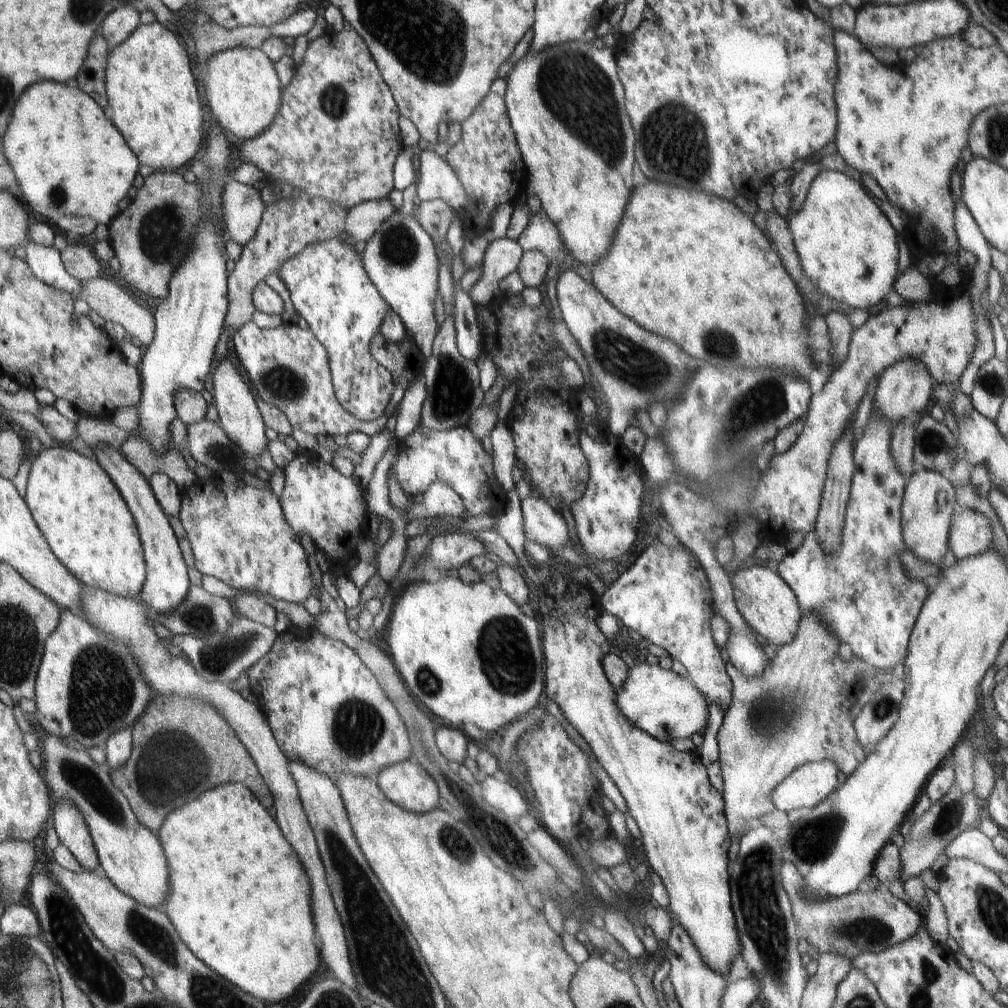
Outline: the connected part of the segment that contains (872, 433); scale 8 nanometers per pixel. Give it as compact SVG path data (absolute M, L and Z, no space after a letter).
M871 416L862 438L856 444L853 452L855 470L839 548L832 553L825 553L815 538L815 532L810 531L797 550L780 560L777 571L797 596L801 612L816 613L827 624L829 631L836 633L840 644L845 642L854 656L884 672L893 670L896 664L903 662L919 610L929 595L929 589L923 581L912 582L899 564L899 554L906 548L901 525L906 480L896 468L891 455L891 434L890 424L880 416Z

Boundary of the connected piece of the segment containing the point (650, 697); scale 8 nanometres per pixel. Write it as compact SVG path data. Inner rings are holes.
M643 660L633 668L629 668L628 678L623 682L620 692L616 694L617 705L625 719L660 742L670 743L678 738L691 738L693 734L703 734L706 730L709 704L705 701L704 695L697 690L690 679L678 675L672 669L663 669L659 664L651 665Z

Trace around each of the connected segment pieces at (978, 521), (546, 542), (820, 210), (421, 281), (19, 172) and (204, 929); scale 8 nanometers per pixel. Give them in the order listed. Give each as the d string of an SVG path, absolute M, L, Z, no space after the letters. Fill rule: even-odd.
M965 508L954 512L949 532L949 548L962 560L986 553L993 546L991 522L986 515Z
M531 494L521 502L523 531L525 537L546 548L570 545L568 529L560 513L557 513L548 501Z
M822 170L813 180L799 211L786 216L804 274L830 298L855 308L870 308L886 299L898 274L898 233L864 187L849 172Z
M398 210L374 231L360 254L363 267L380 296L400 317L408 336L412 337L426 359L432 356L433 340L438 330L433 306L439 294L439 260L434 245L432 237L414 216L403 216Z
M46 80L32 84L30 88L26 88L24 96L20 96L4 134L3 154L19 186L20 201L26 202L26 206L34 214L47 216L49 212L58 212L61 215L90 217L97 224L106 226L120 212L118 202L128 196L127 192L140 166L136 155L110 121L110 116L106 116L91 96L78 87Z
M230 783L217 786L186 806L181 806L166 816L158 838L162 845L166 860L169 866L170 890L165 898L162 910L168 915L170 922L178 931L182 942L197 956L206 966L217 972L222 978L235 984L244 992L260 999L262 1002L282 1002L288 996L298 990L304 982L310 980L310 976L318 970L321 956L319 955L318 945L315 943L317 938L316 925L312 918L312 902L310 902L310 881L306 876L306 871L302 868L297 852L281 833L275 817L264 808L264 805L253 795L253 792L242 783Z

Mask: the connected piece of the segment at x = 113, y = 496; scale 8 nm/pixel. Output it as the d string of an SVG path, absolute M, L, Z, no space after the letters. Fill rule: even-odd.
M66 444L46 447L32 464L25 501L54 556L82 586L124 598L139 596L146 580L147 568L137 524L123 496L96 459L88 458Z

